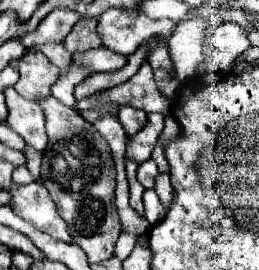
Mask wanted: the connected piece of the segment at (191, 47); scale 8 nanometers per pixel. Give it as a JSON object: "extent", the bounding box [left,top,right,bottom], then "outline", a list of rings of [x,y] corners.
{"extent":[169,18,209,82],"outline":[[[204,18],[179,22],[177,30],[169,38],[169,54],[173,56],[173,64],[181,82],[195,76],[198,64],[203,61],[202,38],[209,25]]]}

